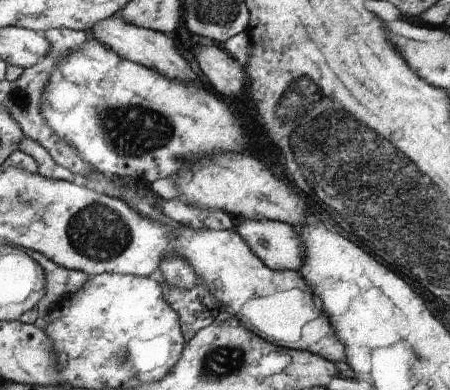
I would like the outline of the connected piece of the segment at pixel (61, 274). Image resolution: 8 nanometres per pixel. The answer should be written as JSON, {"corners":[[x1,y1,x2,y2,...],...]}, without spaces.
{"corners":[[34,250,28,252,45,270,46,293,41,301,37,303,39,316,34,323,43,329,50,321,49,311,52,308,56,309,62,298,76,293,90,276,80,270,62,267,40,252]]}

